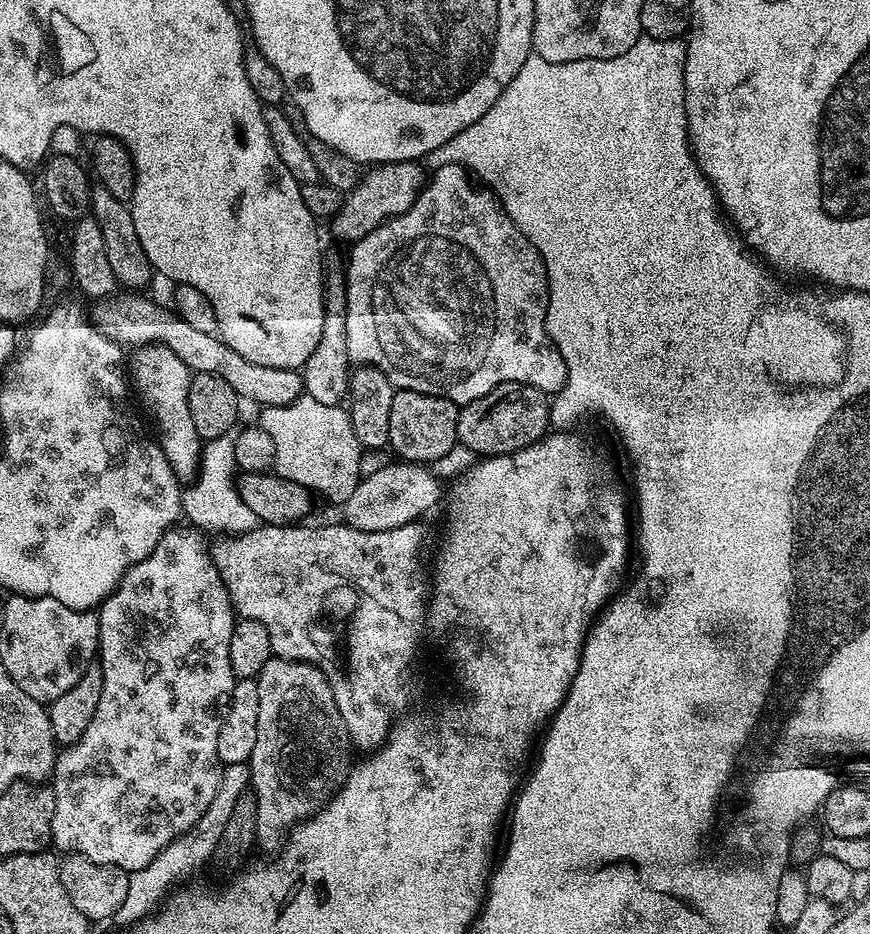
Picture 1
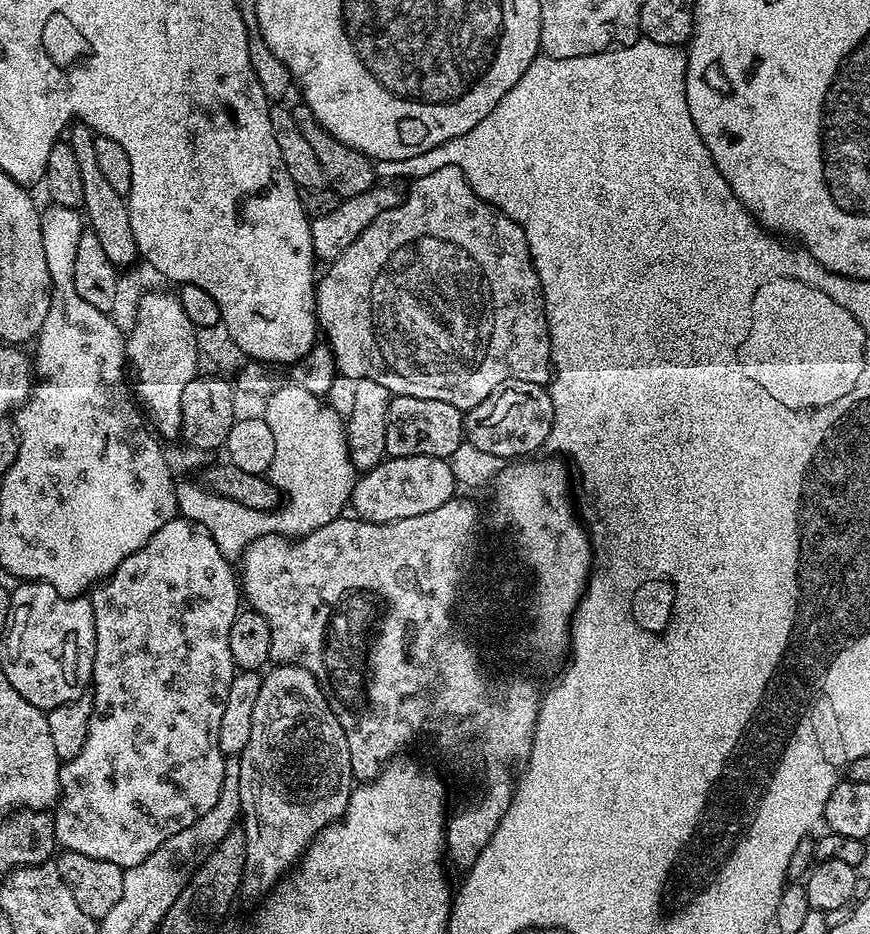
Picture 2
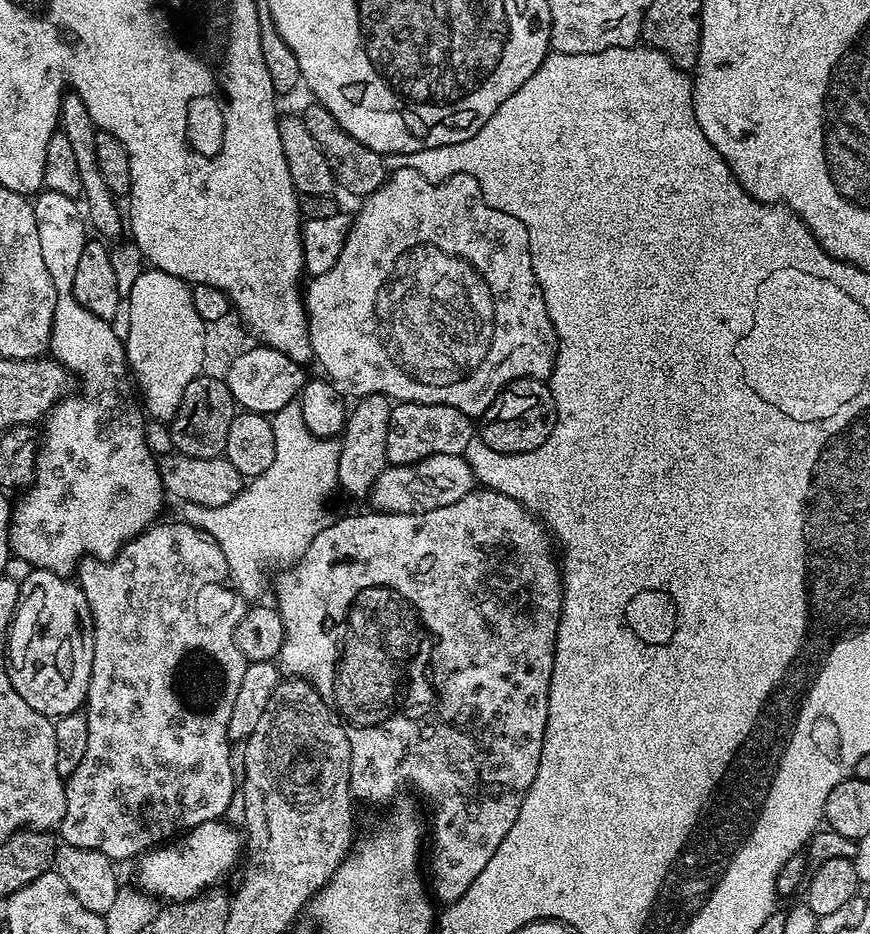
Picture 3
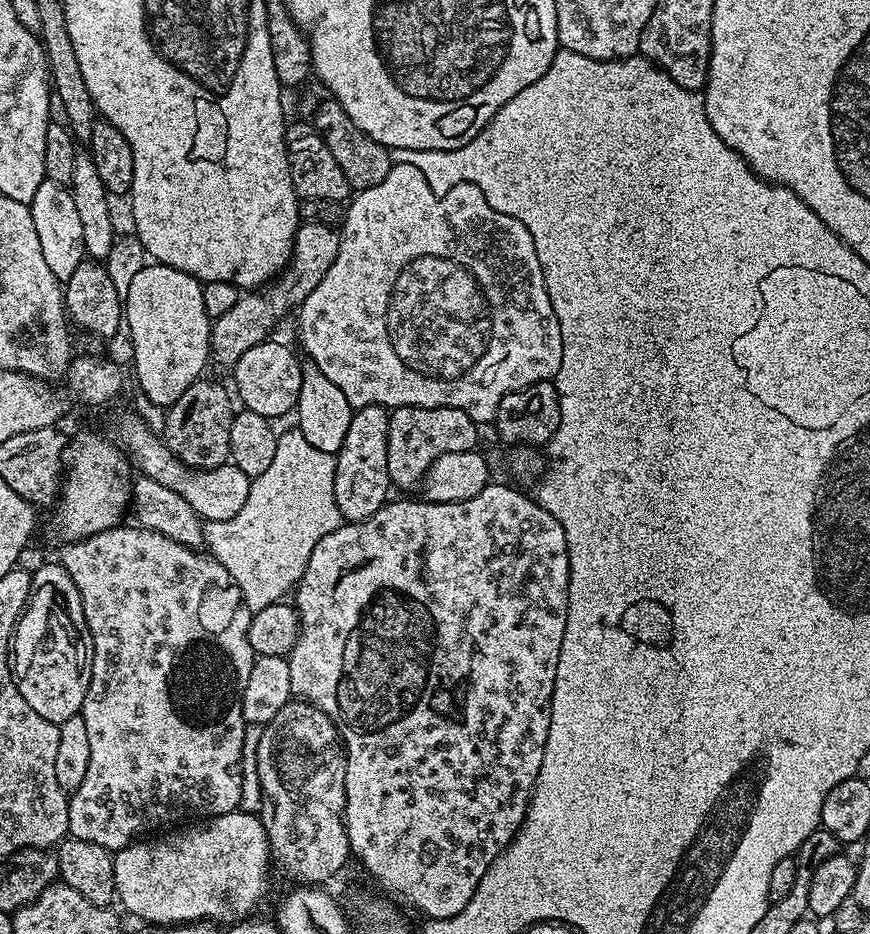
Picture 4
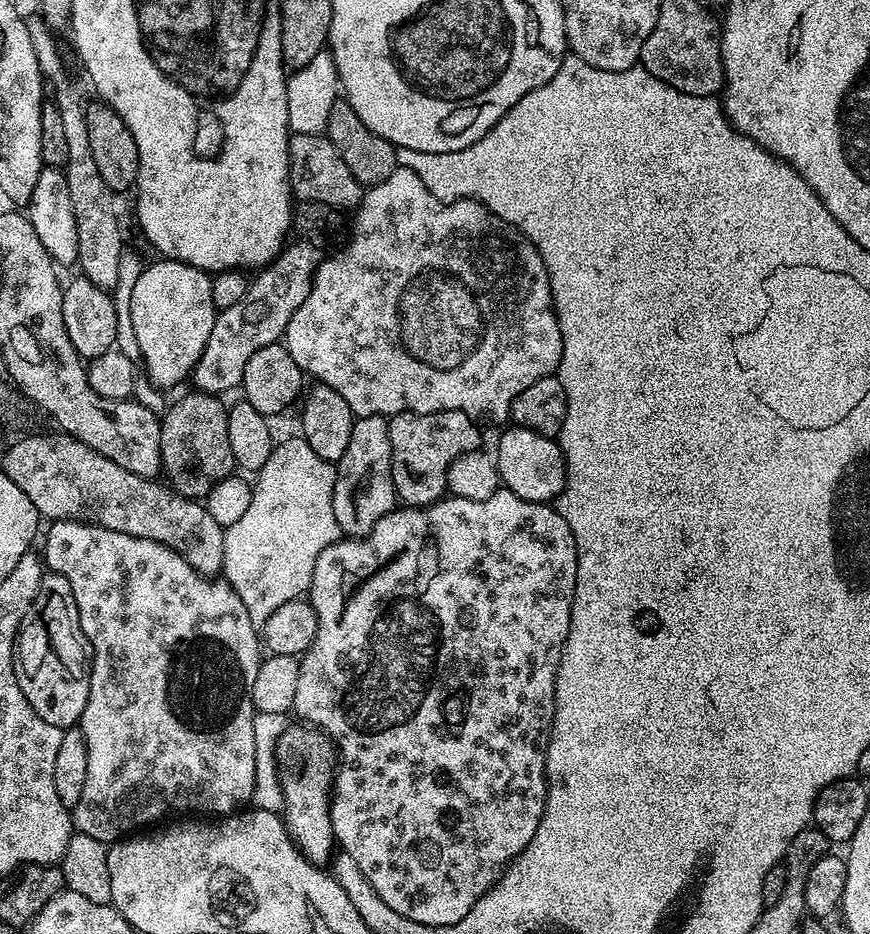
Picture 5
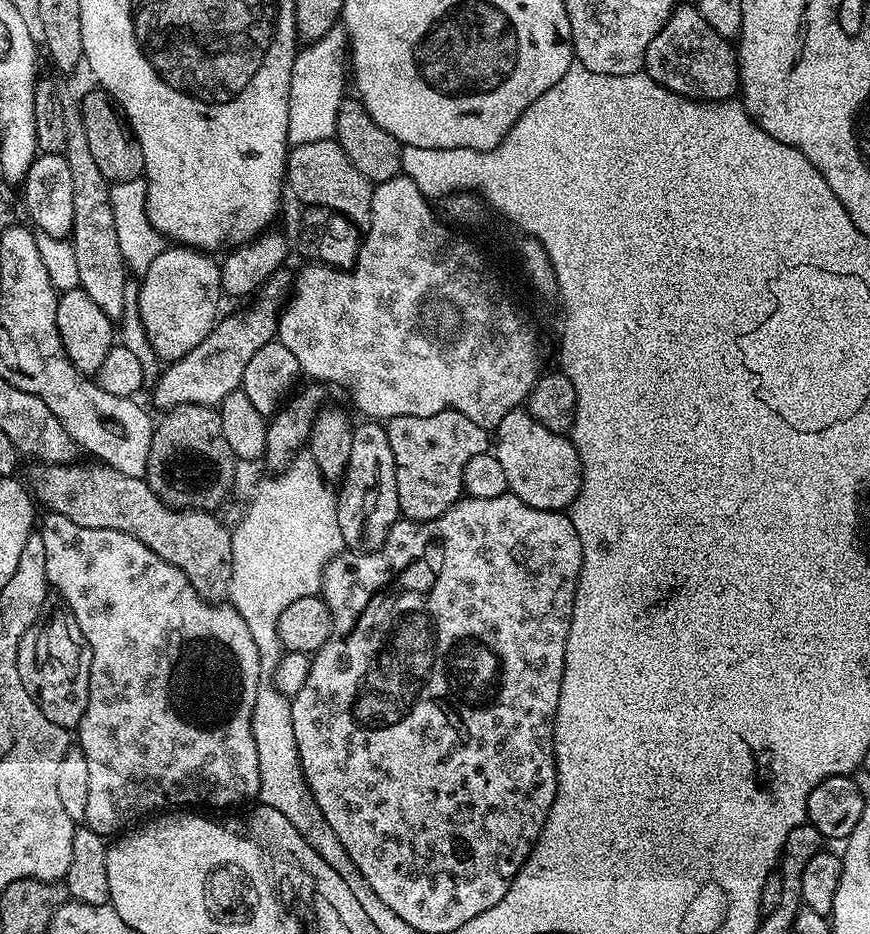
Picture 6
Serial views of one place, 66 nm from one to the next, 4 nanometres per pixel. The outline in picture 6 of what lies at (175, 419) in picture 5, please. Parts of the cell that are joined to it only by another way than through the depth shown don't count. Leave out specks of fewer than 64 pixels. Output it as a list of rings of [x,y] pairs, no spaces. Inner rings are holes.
[[[179,404],[155,421],[146,477],[150,490],[173,508],[212,512],[232,492],[238,461],[222,434],[222,418],[210,404]]]

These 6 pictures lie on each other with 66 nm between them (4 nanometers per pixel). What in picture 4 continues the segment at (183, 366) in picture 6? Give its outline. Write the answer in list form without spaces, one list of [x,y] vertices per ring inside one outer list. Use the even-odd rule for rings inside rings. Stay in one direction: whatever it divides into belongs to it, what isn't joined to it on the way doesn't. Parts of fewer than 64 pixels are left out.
[[[303,222],[296,232],[296,245],[292,248],[292,258],[288,267],[271,282],[259,290],[248,290],[240,295],[227,314],[222,314],[212,325],[212,346],[210,360],[213,365],[231,369],[250,350],[250,346],[258,346],[273,335],[272,331],[280,324],[280,319],[287,312],[295,313],[305,298],[322,282],[322,274],[334,266],[334,258],[338,258],[340,245],[339,231],[333,225],[322,222]]]

